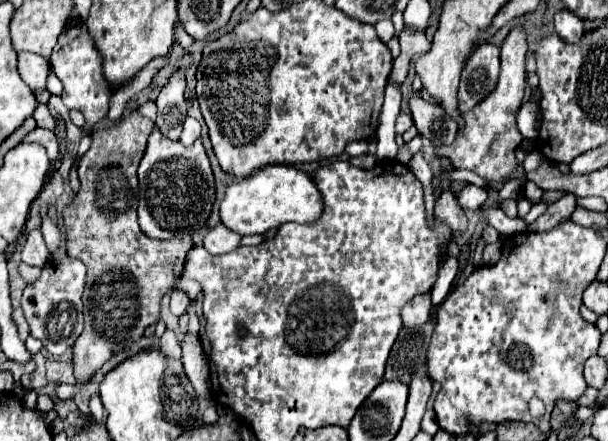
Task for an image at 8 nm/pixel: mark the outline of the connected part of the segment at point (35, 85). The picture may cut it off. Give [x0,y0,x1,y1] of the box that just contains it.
[18,53,50,89]

